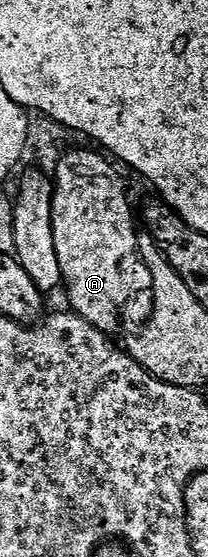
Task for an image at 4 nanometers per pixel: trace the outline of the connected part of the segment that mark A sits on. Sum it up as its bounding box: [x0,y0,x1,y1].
[53,151,149,334]

